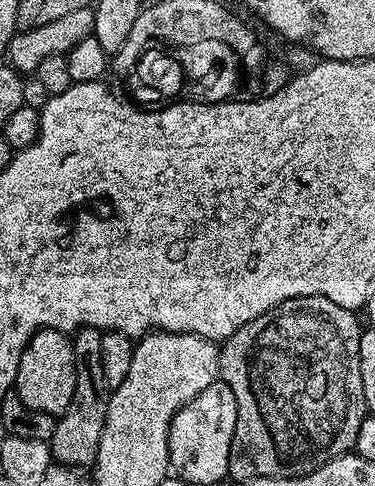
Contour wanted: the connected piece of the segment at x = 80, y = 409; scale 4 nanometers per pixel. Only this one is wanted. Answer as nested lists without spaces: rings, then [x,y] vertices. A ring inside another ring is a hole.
[[[80,329],[72,337],[72,355],[76,355],[76,391],[72,395],[72,403],[68,403],[65,411],[55,420],[54,434],[49,441],[53,460],[59,465],[86,467],[98,457],[108,411],[108,386],[100,367],[102,334],[100,329]]]

